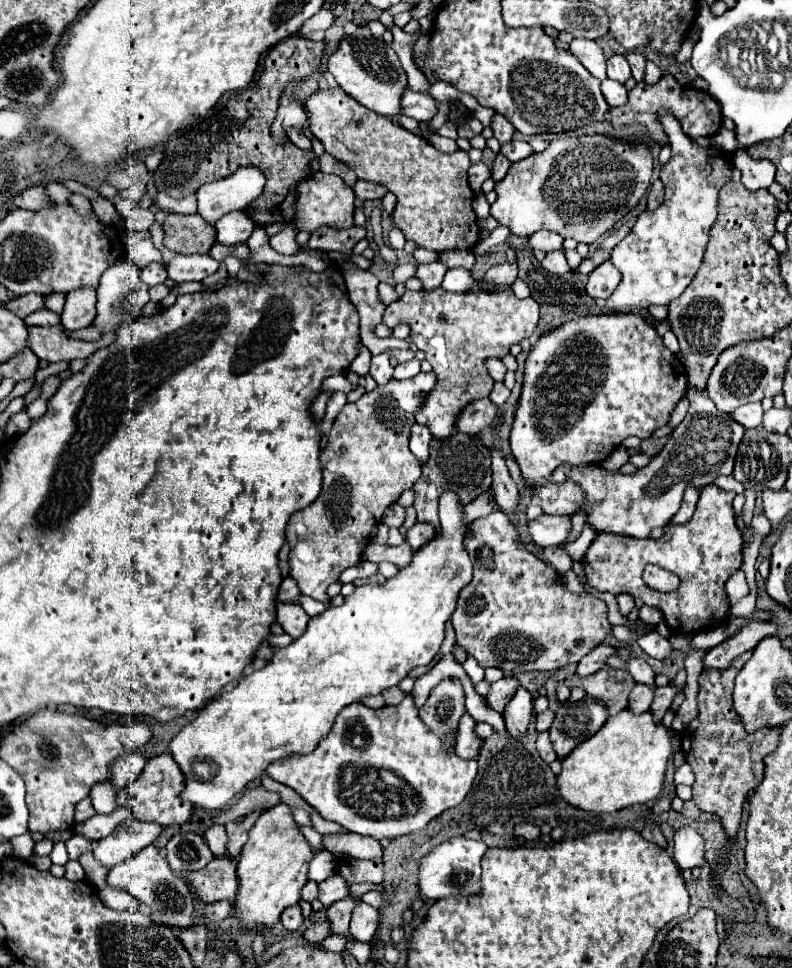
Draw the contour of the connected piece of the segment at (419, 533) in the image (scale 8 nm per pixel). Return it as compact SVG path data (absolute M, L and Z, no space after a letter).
M415 524L409 532L407 532L407 544L411 546L411 550L419 550L421 546L425 546L427 542L431 542L435 538L435 528L431 524Z

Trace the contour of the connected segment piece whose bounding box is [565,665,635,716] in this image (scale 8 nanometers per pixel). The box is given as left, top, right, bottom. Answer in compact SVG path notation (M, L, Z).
M605 665L605 668L601 668L587 678L579 678L575 672L569 674L565 678L565 686L583 688L587 696L607 704L609 716L615 716L619 710L627 708L627 696L631 694L631 690L617 690L617 684L623 681L635 685L635 682L630 682L630 674L625 674L623 670L609 668Z

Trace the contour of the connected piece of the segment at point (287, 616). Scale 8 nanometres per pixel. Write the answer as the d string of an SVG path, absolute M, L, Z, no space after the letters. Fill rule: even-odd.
M277 602L277 620L287 634L291 634L293 638L299 638L305 632L307 622L311 618L307 616L307 612L299 604Z

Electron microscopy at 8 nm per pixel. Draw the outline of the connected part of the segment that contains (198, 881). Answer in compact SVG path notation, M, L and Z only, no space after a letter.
M213 858L199 872L183 872L183 878L191 886L191 892L207 904L217 900L235 900L239 890L237 866L227 858Z

